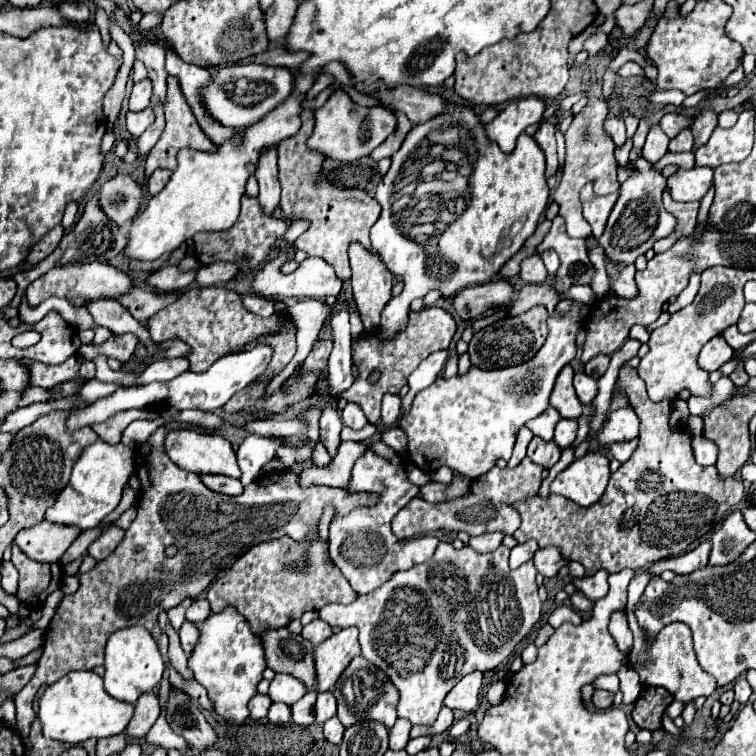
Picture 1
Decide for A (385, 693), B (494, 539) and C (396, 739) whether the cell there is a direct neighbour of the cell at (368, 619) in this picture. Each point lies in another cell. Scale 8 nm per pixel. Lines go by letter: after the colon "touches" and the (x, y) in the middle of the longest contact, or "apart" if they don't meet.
A: touches (388, 677)
B: touches (482, 552)
C: touches (406, 719)

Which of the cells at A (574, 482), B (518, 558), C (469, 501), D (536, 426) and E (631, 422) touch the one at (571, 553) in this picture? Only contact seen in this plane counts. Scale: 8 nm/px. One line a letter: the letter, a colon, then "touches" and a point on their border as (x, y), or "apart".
A: touches (580, 504)
B: touches (528, 540)
C: touches (519, 511)
D: apart
E: touches (638, 420)

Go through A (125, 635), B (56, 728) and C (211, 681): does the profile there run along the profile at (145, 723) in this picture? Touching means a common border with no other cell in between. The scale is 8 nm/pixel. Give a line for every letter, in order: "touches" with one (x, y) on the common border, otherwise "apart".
A: touches (142, 694)
B: touches (131, 717)
C: apart

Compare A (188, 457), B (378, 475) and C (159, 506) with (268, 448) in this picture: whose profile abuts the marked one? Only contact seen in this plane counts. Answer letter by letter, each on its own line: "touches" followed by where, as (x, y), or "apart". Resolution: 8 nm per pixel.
A: touches (238, 465)
B: apart
C: touches (251, 481)

